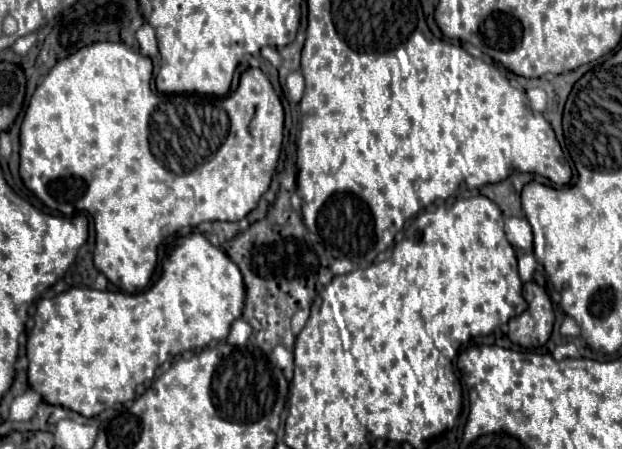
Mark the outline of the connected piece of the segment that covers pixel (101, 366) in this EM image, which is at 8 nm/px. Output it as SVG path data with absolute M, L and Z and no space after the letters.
M191 233L191 235L185 235L185 237L177 237L175 243L179 243L179 245L175 245L173 251L169 253L169 257L163 261L161 277L159 277L147 291L143 291L143 293L129 295L129 293L121 291L100 291L91 287L80 286L70 287L67 291L63 291L63 293L51 297L51 299L41 299L41 301L37 301L35 315L33 315L35 325L33 325L31 333L27 335L27 359L29 359L27 381L29 381L31 389L35 389L35 391L45 399L45 403L49 403L49 405L63 405L63 407L67 407L67 409L73 409L73 411L81 413L83 417L95 417L95 415L99 415L101 411L117 403L133 401L137 385L141 385L143 381L151 379L151 377L155 375L155 369L157 369L159 363L167 361L169 357L173 357L173 355L177 355L177 353L183 353L183 351L189 351L189 349L201 349L201 347L207 347L211 341L221 341L221 339L227 337L231 323L241 317L241 309L243 309L243 301L245 301L245 285L243 285L241 271L239 271L237 265L227 257L225 251L213 247L213 245L207 241L207 237L201 235L201 233Z

